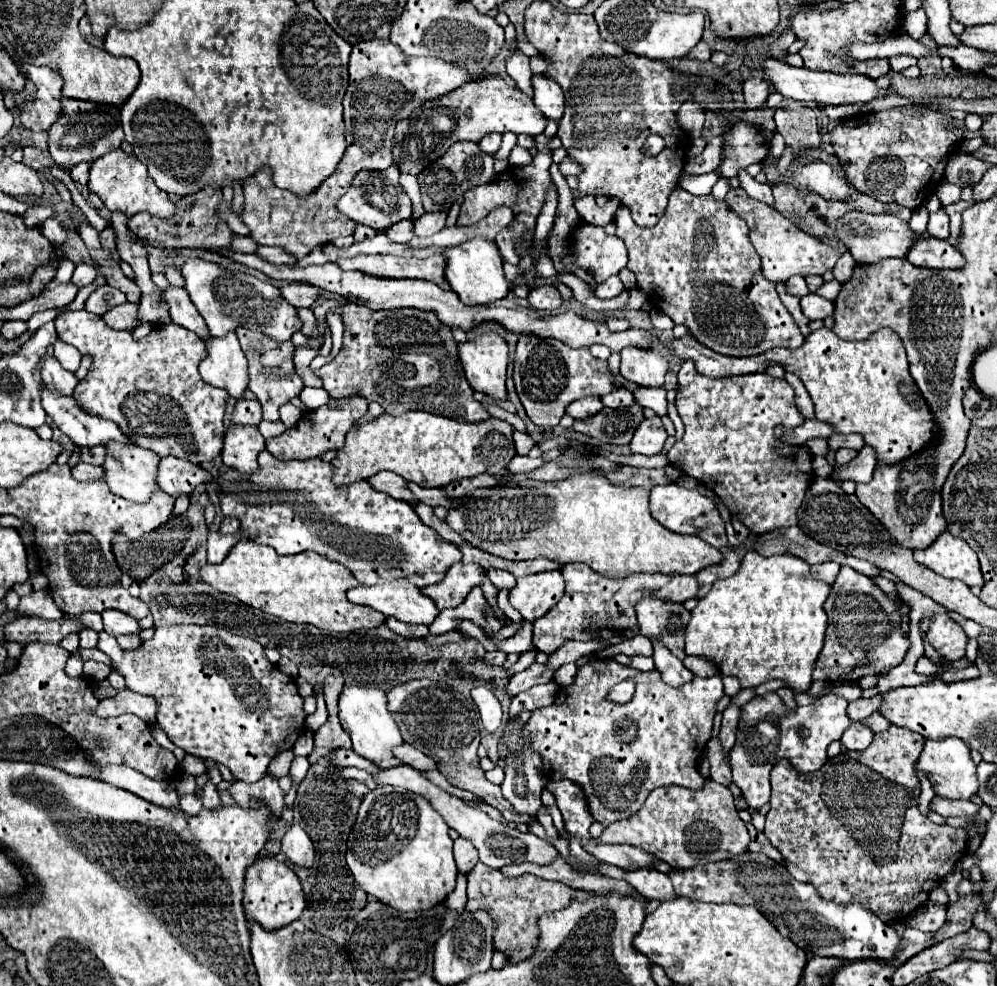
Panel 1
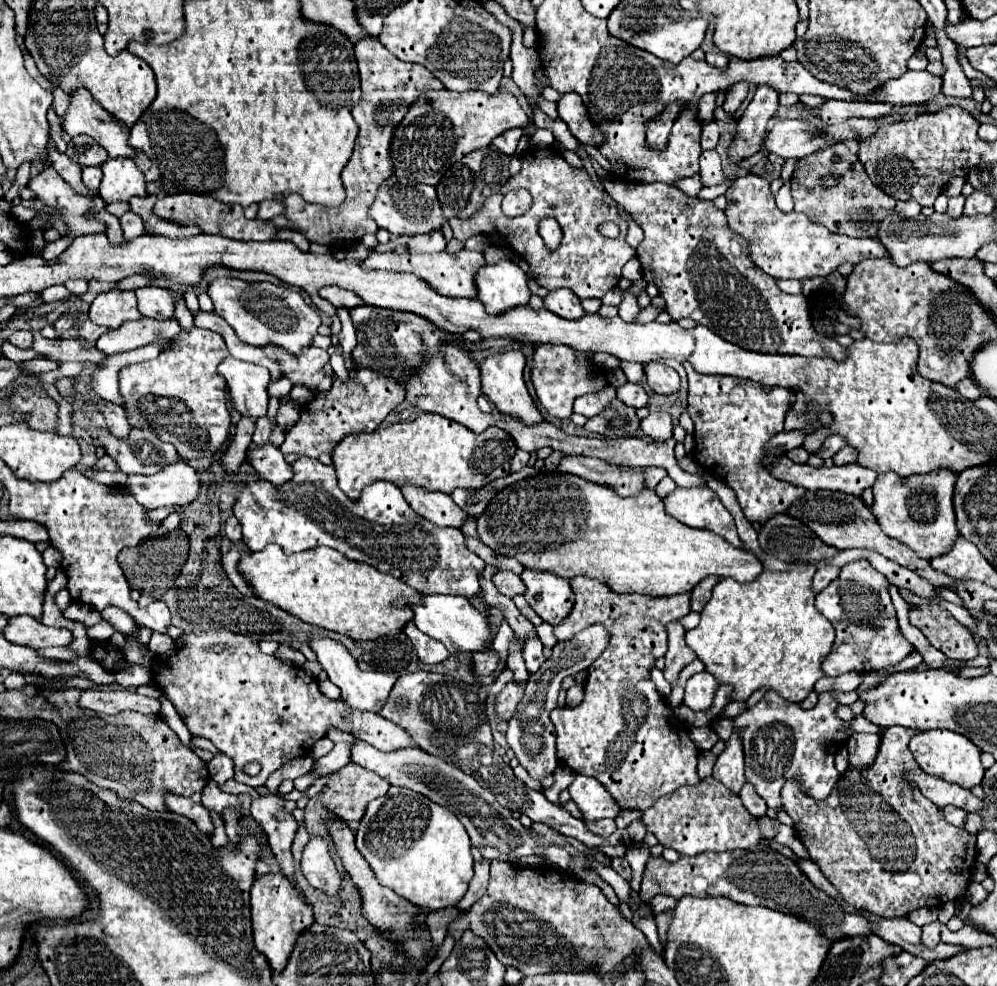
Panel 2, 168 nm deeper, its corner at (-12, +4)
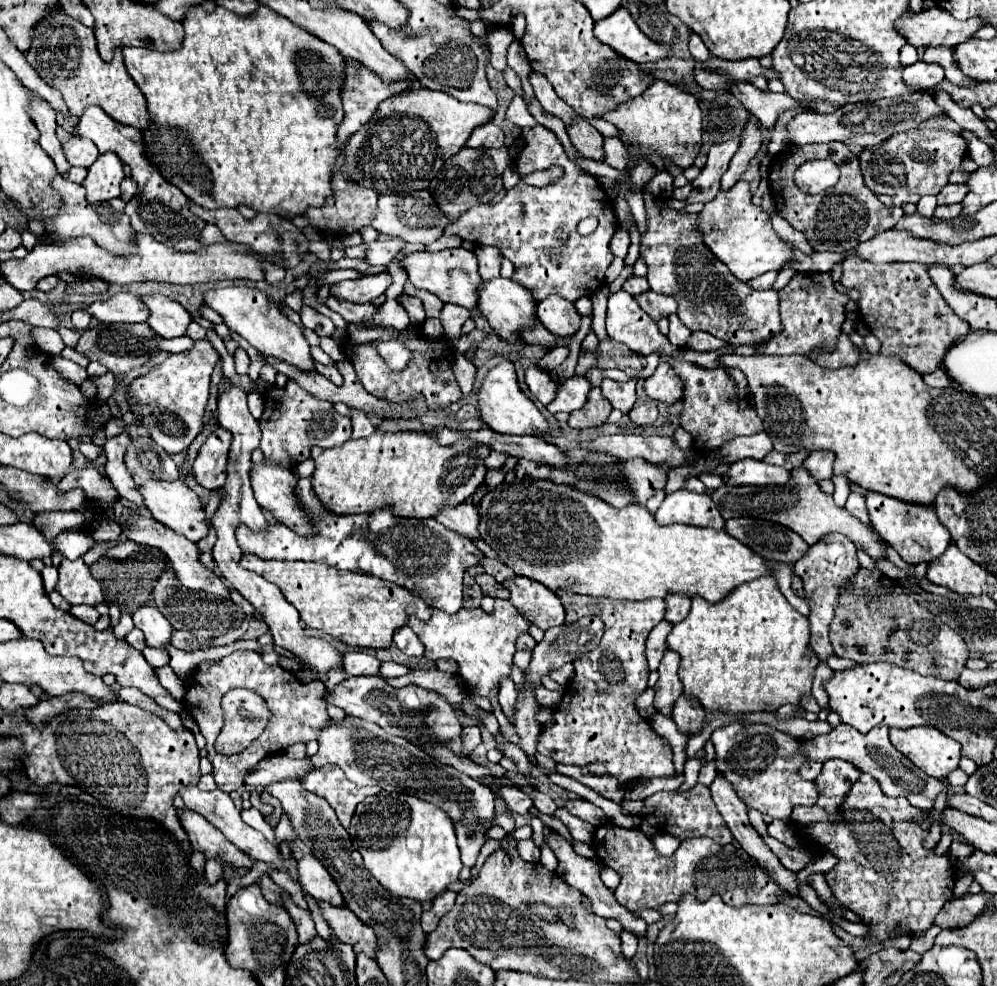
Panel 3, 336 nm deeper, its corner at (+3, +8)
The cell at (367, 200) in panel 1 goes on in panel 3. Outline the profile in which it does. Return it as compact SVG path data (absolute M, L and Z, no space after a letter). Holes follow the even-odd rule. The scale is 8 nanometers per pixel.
M420 191L420 197L416 197L418 193L412 195L382 195L378 199L378 209L376 209L376 217L372 219L372 227L378 233L390 235L390 237L400 237L406 243L422 243L422 245L430 245L436 239L440 239L444 235L446 225L450 223L448 217L440 211L440 207L436 207L436 201L432 199L432 195L428 191Z

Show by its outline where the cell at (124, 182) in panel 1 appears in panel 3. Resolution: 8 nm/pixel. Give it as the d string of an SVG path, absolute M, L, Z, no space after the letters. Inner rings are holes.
M102 153L96 159L96 163L88 169L88 177L82 183L86 187L88 203L102 203L102 201L110 201L114 197L120 197L120 183L122 183L122 179L124 179L122 161L114 153Z

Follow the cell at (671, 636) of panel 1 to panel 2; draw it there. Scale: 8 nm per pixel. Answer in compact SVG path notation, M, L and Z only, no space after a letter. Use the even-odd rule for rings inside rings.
M679 621L667 623L667 635L669 635L669 649L665 653L665 679L673 685L677 681L677 675L685 665L689 665L695 659L695 651L691 651L685 643L685 629Z

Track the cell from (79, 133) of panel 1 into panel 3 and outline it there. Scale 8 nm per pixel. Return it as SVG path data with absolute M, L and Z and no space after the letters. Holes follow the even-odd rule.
M70 137L68 143L62 145L70 165L78 165L78 167L90 167L96 159L98 159L98 147L88 141L88 139L82 139L82 137Z

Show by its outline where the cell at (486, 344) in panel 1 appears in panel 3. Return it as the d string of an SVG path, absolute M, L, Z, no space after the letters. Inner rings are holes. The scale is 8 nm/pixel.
M502 361L500 365L496 365L494 369L490 369L490 373L486 375L482 389L478 393L478 407L480 407L480 417L482 421L496 433L504 433L504 435L544 435L550 433L548 421L544 419L544 415L536 409L536 405L520 391L518 383L516 383L516 373L514 373L514 365L510 361Z

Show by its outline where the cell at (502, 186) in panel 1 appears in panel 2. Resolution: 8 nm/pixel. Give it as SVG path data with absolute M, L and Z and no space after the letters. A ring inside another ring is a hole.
M529 149L521 157L521 171L517 175L509 177L509 181L497 193L489 195L477 213L467 219L449 219L449 225L453 227L453 233L459 241L465 241L477 233L485 233L489 235L493 245L515 249L531 265L533 273L537 275L537 283L549 291L567 287L581 299L599 299L619 283L623 265L637 253L625 241L627 223L619 219L617 203L603 189L597 189L591 179L579 179L589 179L589 175L585 171L569 167L561 155L553 155L553 151L545 149L539 151L537 157L537 149ZM517 187L525 187L531 193L533 205L525 215L507 219L501 213L501 199L507 191ZM547 217L557 219L563 229L563 241L557 251L549 251L539 235L539 221ZM605 221L613 221L621 229L621 235L617 239L609 239L599 233L599 225Z

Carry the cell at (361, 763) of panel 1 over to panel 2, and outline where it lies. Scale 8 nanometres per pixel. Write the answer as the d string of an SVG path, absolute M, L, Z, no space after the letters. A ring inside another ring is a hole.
M335 743L331 753L327 753L325 757L315 761L313 771L317 775L327 775L327 773L343 769L345 765L351 763L351 747L353 747L353 743Z

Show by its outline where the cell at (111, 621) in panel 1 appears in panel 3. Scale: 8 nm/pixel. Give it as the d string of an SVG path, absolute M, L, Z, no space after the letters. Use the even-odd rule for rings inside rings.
M74 605L70 609L70 615L84 621L84 623L90 623L90 625L94 625L98 621L98 617L100 617L98 611L92 605Z

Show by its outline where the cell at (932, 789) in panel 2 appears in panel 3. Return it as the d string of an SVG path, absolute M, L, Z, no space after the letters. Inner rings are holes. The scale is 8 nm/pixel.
M840 723L836 729L832 729L828 735L820 735L810 741L800 741L798 747L800 755L804 755L808 761L826 763L828 759L844 759L852 763L856 769L870 773L882 787L884 795L890 797L906 797L914 807L930 811L934 807L934 801L938 793L942 791L942 783L934 777L928 777L924 771L920 771L908 757L904 757L888 739L888 727L876 725L866 735L856 731L854 727L848 727Z

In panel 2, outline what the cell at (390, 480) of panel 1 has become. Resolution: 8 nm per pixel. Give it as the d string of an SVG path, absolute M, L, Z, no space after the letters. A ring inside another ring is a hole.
M401 485L399 487L407 503L415 513L429 519L431 523L437 523L439 527L461 527L467 513L461 511L453 499L439 491L427 491L423 487L415 485Z

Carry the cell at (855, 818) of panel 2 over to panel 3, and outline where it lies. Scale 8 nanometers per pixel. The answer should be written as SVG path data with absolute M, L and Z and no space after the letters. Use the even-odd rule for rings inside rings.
M864 773L848 793L848 799L844 799L844 803L840 805L836 821L830 821L826 811L816 805L796 807L792 811L792 823L798 825L798 829L802 831L800 835L806 837L812 845L824 847L838 857L838 865L826 873L826 881L834 897L840 899L848 909L852 909L862 919L862 923L872 927L866 935L870 943L884 943L888 939L898 937L902 931L914 933L920 929L928 929L934 923L938 911L946 905L948 899L952 899L954 865L948 853L936 855L934 851L922 847L922 841L928 831L924 831L912 821L912 815L918 813L924 811L916 811L916 807L912 807L906 799L892 799L884 795L876 779Z

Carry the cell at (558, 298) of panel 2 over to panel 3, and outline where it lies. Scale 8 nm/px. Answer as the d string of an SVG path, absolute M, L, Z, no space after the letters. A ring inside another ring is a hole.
M558 295L538 303L538 319L554 337L572 337L580 329L580 315L576 307Z

